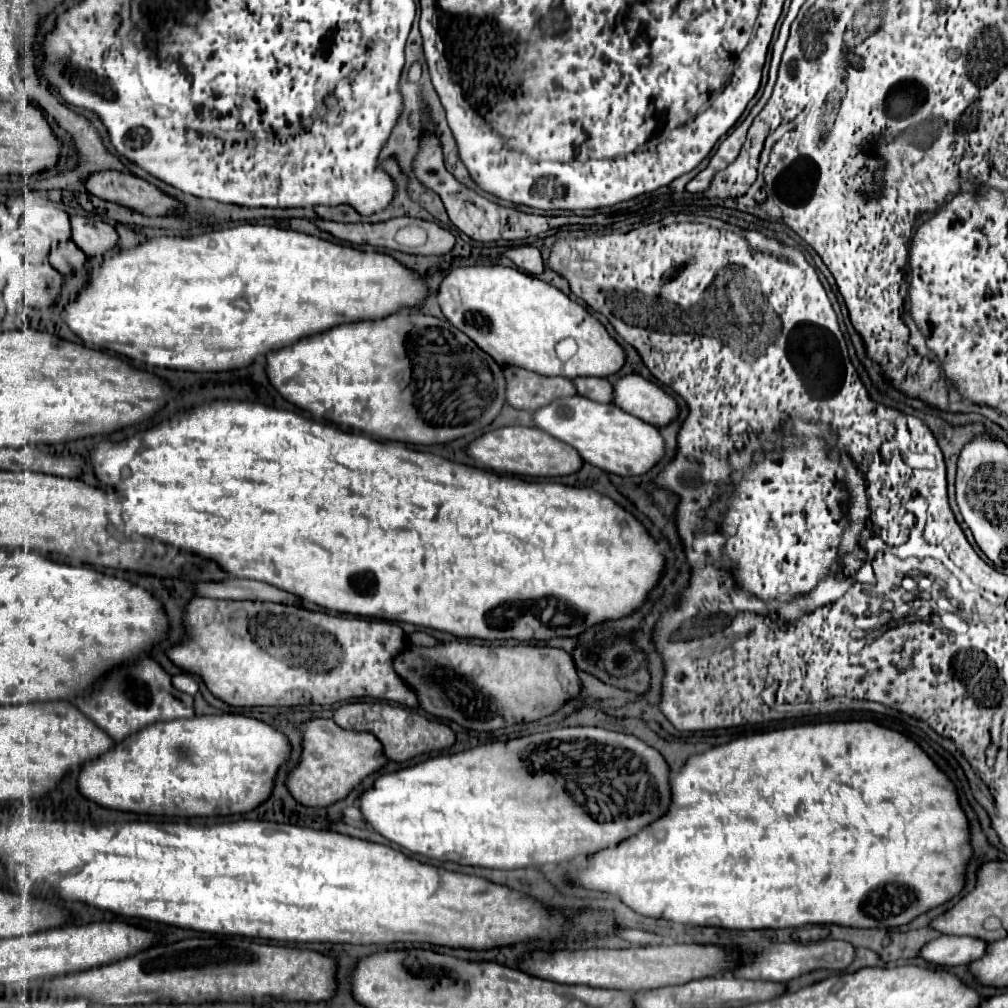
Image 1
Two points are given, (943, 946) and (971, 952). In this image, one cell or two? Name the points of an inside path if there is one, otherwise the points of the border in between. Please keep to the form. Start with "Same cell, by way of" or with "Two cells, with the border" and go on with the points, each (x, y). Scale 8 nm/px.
Same cell, by way of (963, 946)

